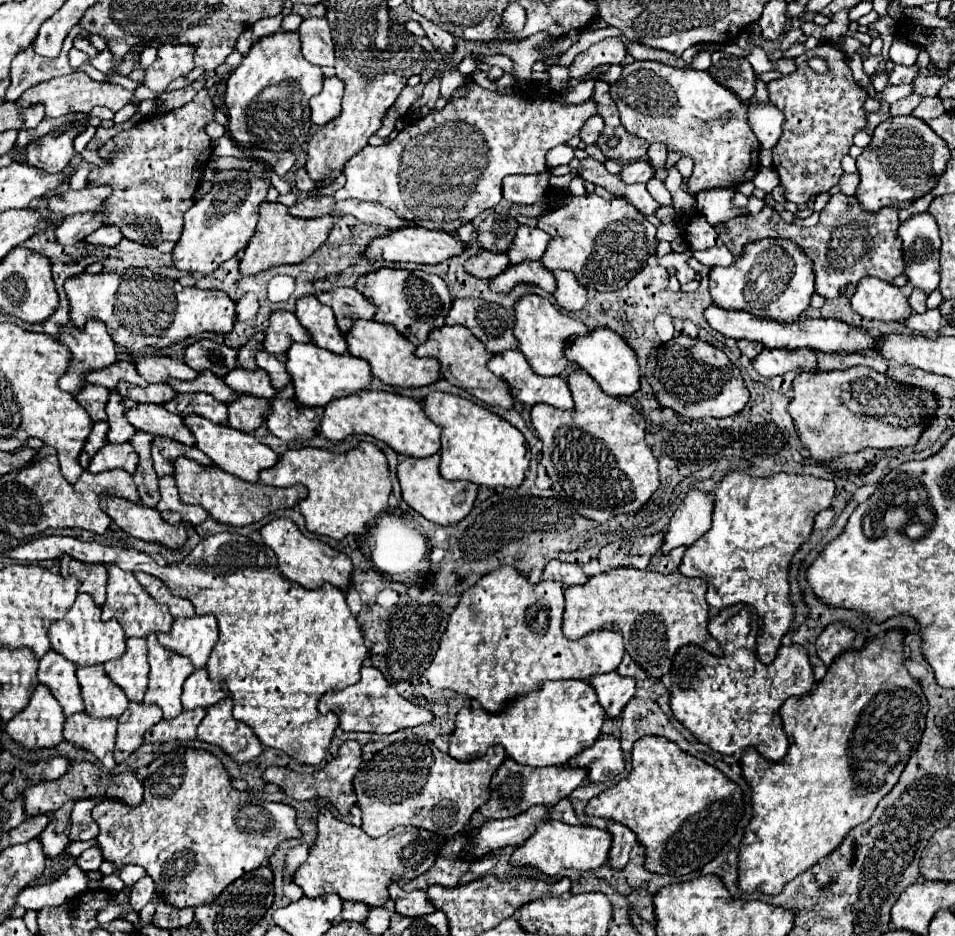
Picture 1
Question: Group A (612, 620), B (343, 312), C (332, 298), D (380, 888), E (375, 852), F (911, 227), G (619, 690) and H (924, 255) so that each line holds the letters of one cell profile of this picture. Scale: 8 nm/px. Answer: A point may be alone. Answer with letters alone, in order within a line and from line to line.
A
B C
D E
F H
G

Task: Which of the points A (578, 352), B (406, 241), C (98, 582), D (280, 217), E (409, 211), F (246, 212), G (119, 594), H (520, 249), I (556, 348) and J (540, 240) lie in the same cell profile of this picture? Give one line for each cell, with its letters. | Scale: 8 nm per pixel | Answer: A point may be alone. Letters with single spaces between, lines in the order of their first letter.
A
B
C
D
E
F
G
H J
I

